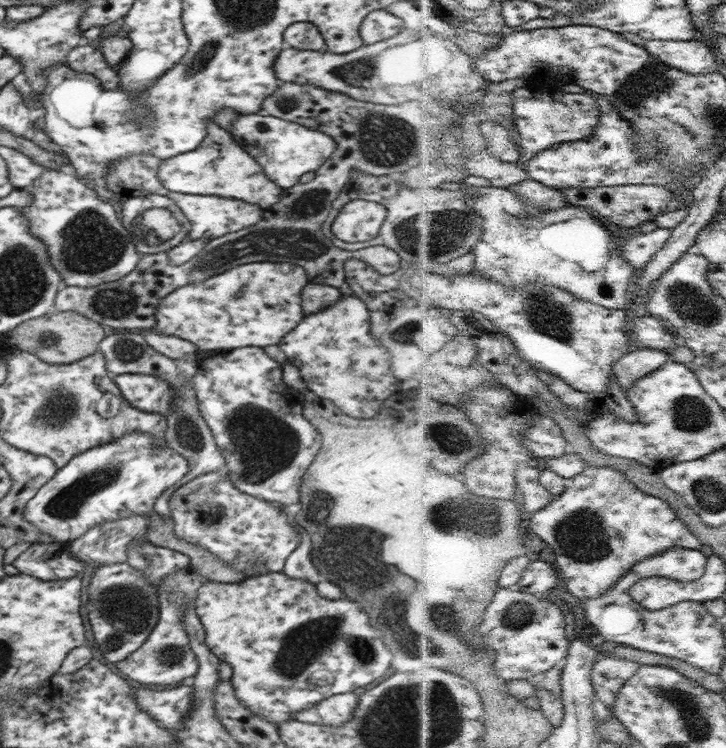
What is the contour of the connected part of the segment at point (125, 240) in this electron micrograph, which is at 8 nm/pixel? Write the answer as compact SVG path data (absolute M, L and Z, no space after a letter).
M46 170L30 186L24 187L31 194L31 203L22 207L21 213L26 217L29 231L45 245L50 262L62 277L63 286L90 288L114 282L134 270L139 263L141 253L132 243L132 233L116 217L114 207L96 194L91 186L86 185L70 171Z

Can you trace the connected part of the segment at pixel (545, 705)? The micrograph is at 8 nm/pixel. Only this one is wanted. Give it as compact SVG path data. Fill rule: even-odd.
M563 659L543 677L534 681L541 709L556 727L561 726L566 714L562 682L563 670L566 665L567 659Z

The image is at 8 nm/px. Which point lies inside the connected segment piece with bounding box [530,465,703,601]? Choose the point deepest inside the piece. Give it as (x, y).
(604, 525)

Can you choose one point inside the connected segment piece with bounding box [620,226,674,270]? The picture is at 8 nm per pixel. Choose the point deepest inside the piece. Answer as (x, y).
(640, 250)

